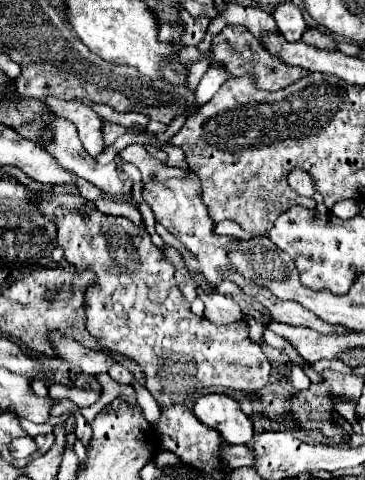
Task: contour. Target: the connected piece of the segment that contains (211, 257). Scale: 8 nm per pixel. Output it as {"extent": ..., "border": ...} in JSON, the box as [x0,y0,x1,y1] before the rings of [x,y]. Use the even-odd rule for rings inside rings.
{"extent":[143,172,239,286],"border":[[[189,172],[189,176],[185,180],[165,180],[165,182],[149,182],[143,188],[143,200],[151,206],[157,224],[165,226],[169,232],[173,232],[179,242],[197,258],[199,262],[199,272],[213,284],[219,286],[219,282],[223,280],[223,276],[227,276],[229,272],[233,272],[233,266],[229,264],[229,244],[239,242],[239,238],[235,236],[221,236],[215,234],[215,222],[209,216],[207,206],[201,200],[201,188],[199,188],[199,180],[193,172]]]}

